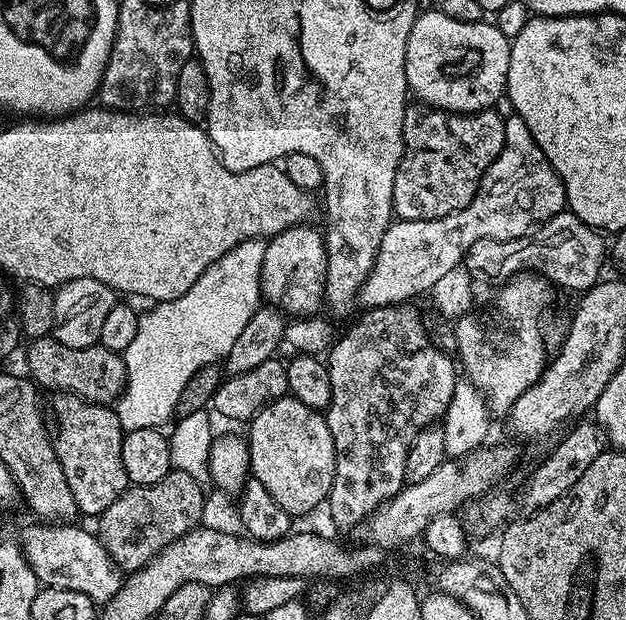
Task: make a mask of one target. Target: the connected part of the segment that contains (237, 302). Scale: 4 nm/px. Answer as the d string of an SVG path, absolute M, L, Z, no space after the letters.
M246 238L238 242L221 260L217 260L185 292L185 296L177 296L177 300L154 303L152 310L143 310L137 324L137 337L133 344L122 353L123 363L127 369L127 386L113 409L123 425L124 431L137 428L163 428L166 422L176 417L177 400L181 400L181 391L189 384L189 376L202 366L213 366L224 361L229 348L236 343L237 336L249 323L249 318L261 306L259 277L261 264L265 260L267 242L261 238Z

